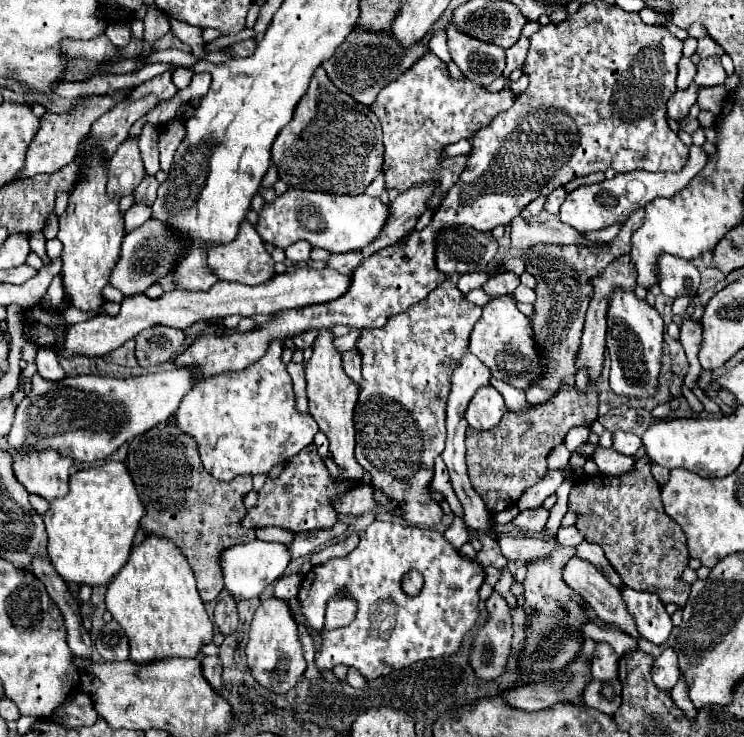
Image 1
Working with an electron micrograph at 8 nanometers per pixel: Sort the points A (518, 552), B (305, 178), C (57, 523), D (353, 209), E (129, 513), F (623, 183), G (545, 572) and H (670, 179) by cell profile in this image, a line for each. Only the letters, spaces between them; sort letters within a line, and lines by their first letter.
A
B
C E
D
F H
G

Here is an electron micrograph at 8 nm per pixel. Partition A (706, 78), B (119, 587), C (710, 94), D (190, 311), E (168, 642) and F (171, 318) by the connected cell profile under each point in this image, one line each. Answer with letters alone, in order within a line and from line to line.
A
B E
C
D F

